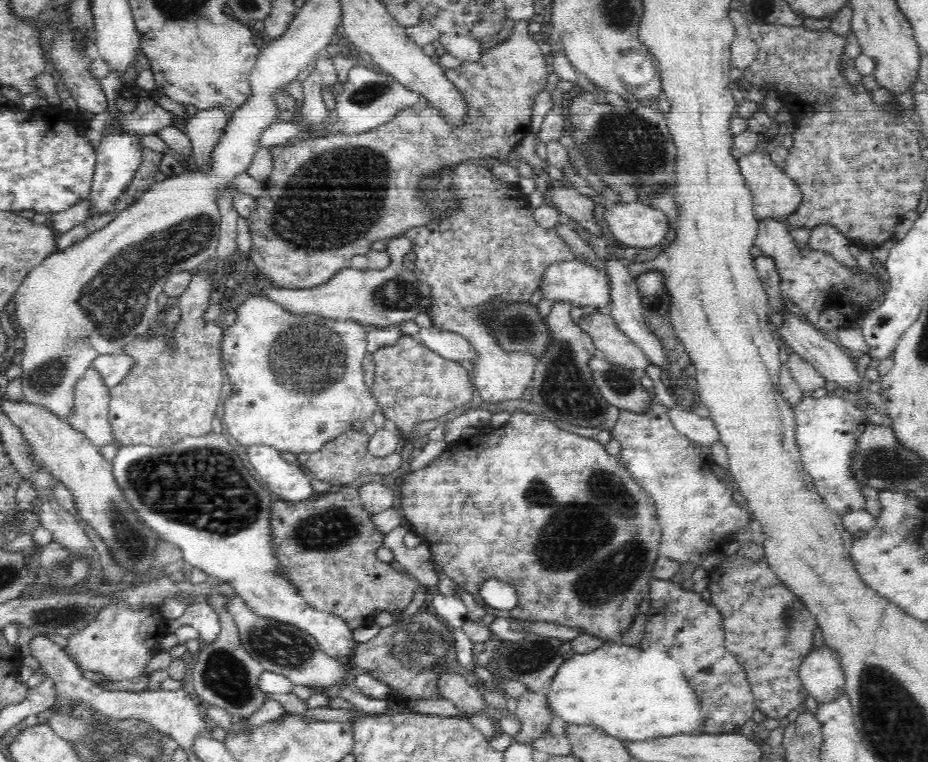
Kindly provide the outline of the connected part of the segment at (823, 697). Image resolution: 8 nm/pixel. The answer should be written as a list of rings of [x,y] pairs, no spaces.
[[[822,648],[816,652],[810,650],[810,654],[804,656],[799,678],[817,703],[838,698],[838,692],[845,690],[845,676],[840,661],[832,648]]]

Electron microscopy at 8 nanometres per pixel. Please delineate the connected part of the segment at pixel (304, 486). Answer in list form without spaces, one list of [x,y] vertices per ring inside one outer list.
[[[253,445],[241,452],[255,477],[282,500],[303,501],[316,495],[310,477],[284,460],[280,451],[270,446]]]

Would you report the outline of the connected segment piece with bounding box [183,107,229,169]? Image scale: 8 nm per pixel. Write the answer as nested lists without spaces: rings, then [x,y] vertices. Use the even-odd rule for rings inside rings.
[[[220,107],[198,110],[183,126],[185,133],[191,140],[193,148],[191,156],[195,166],[200,169],[209,169],[212,151],[223,135],[228,124],[228,113]]]

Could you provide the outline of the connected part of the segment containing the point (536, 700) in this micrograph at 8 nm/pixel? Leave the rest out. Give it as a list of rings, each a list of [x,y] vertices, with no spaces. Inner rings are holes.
[[[545,688],[537,692],[526,691],[518,698],[514,716],[521,722],[520,731],[513,740],[520,744],[532,744],[548,728],[553,714],[547,703]]]

